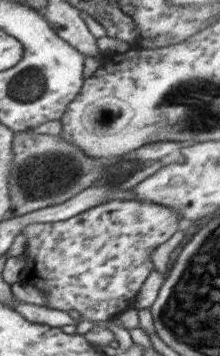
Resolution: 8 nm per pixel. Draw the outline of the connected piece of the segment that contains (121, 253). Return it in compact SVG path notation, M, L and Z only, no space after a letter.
M113 199L67 220L36 222L21 232L27 238L23 253L26 260L23 277L28 286L39 288L45 294L47 308L65 312L77 310L89 321L107 321L134 307L139 289L154 269L150 252L186 225L182 216L171 207L137 199Z

